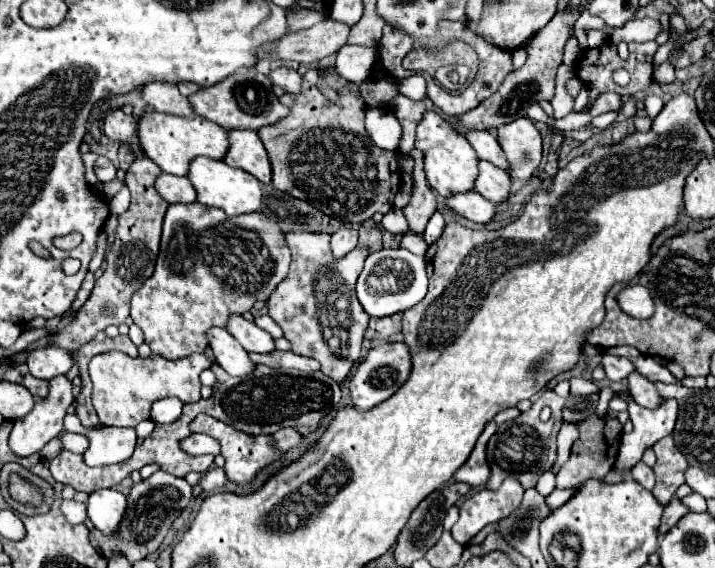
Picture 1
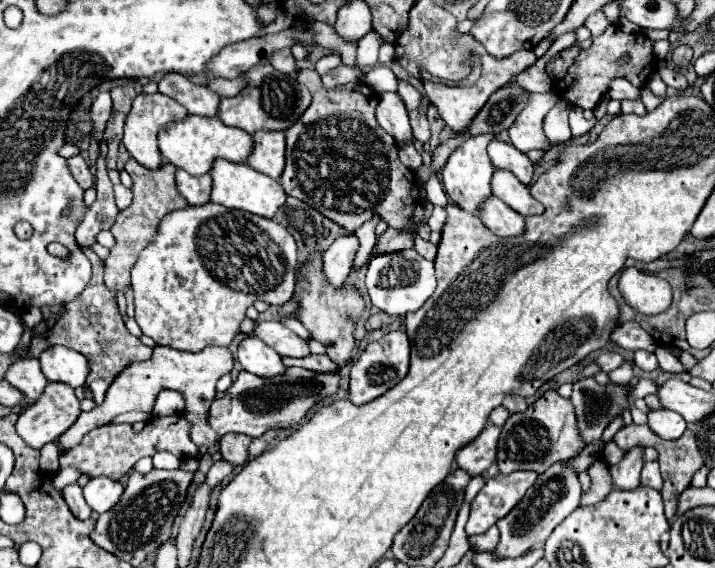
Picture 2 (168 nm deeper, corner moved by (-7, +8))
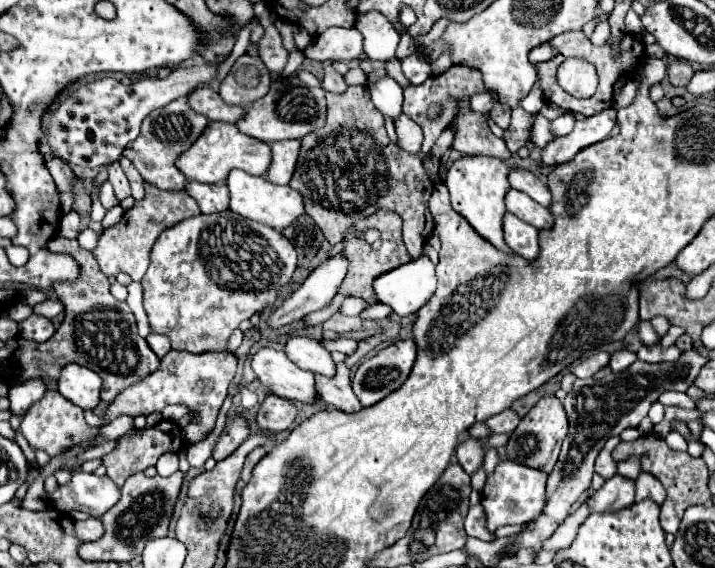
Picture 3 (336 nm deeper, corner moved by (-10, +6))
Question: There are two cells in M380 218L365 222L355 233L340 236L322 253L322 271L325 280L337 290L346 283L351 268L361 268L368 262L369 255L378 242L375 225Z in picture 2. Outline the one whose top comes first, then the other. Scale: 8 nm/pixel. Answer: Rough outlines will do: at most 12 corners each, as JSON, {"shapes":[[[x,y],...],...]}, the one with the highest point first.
{"shapes":[[[380,218],[363,223],[354,233],[359,249],[352,268],[361,268],[378,242]],[[354,233],[321,254],[323,276],[335,290],[346,283],[358,249]]]}

